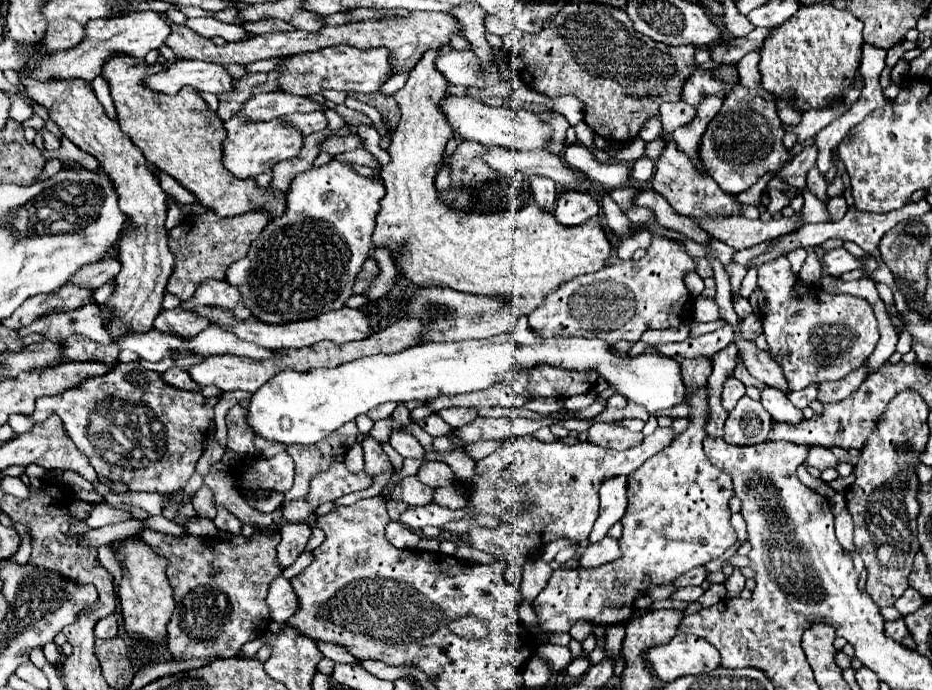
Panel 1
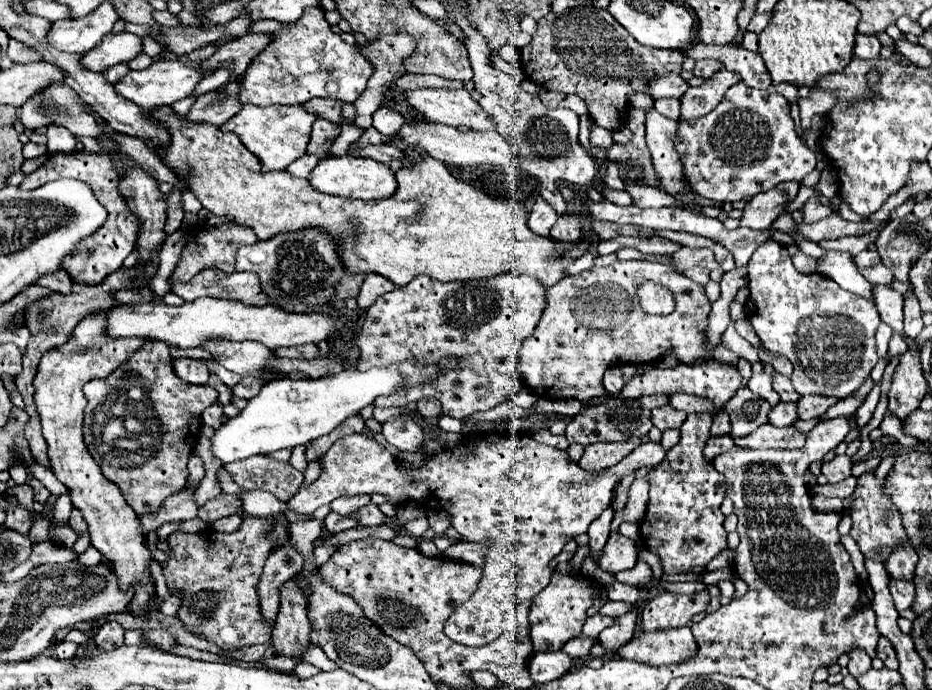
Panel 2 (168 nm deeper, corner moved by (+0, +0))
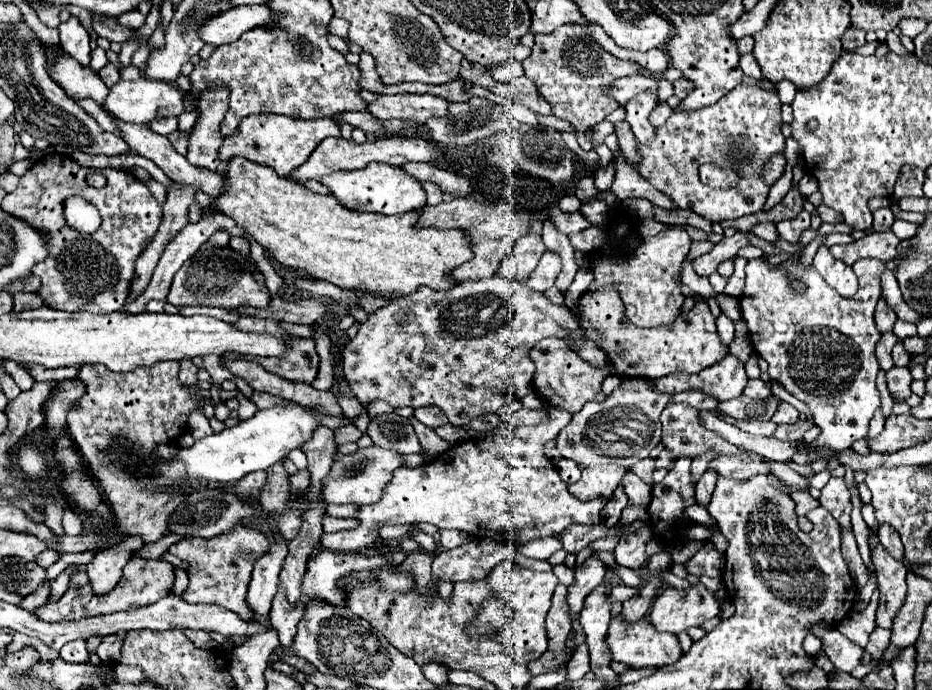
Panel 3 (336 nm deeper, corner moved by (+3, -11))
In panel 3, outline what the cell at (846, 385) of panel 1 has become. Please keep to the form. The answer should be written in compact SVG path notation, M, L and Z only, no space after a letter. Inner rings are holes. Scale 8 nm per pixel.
M798 420L796 424L780 424L776 430L774 430L774 438L778 440L790 440L790 442L796 442L802 438L802 434L806 430L810 430L812 424L808 420Z

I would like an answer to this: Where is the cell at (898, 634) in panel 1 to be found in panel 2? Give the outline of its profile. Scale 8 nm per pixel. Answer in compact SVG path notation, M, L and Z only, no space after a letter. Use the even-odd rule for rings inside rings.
M879 637L879 643L877 643L877 655L879 655L879 659L885 663L887 669L897 669L897 653L895 653L895 647L891 645L889 639Z

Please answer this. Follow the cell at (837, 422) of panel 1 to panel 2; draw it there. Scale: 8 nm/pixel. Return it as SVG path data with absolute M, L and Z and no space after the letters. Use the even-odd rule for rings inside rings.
M771 423L761 425L757 431L743 439L735 439L739 447L753 447L753 449L799 449L807 441L807 435L799 431L795 425L789 427L775 427Z

